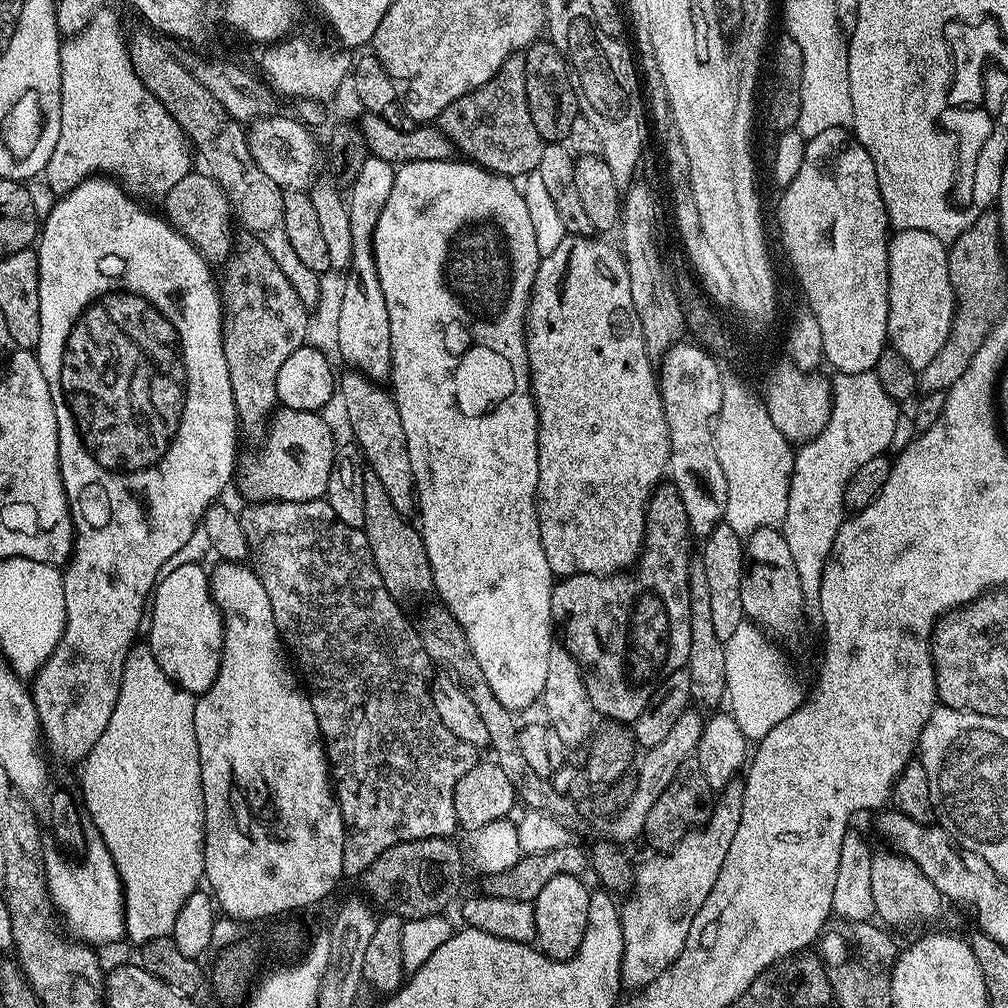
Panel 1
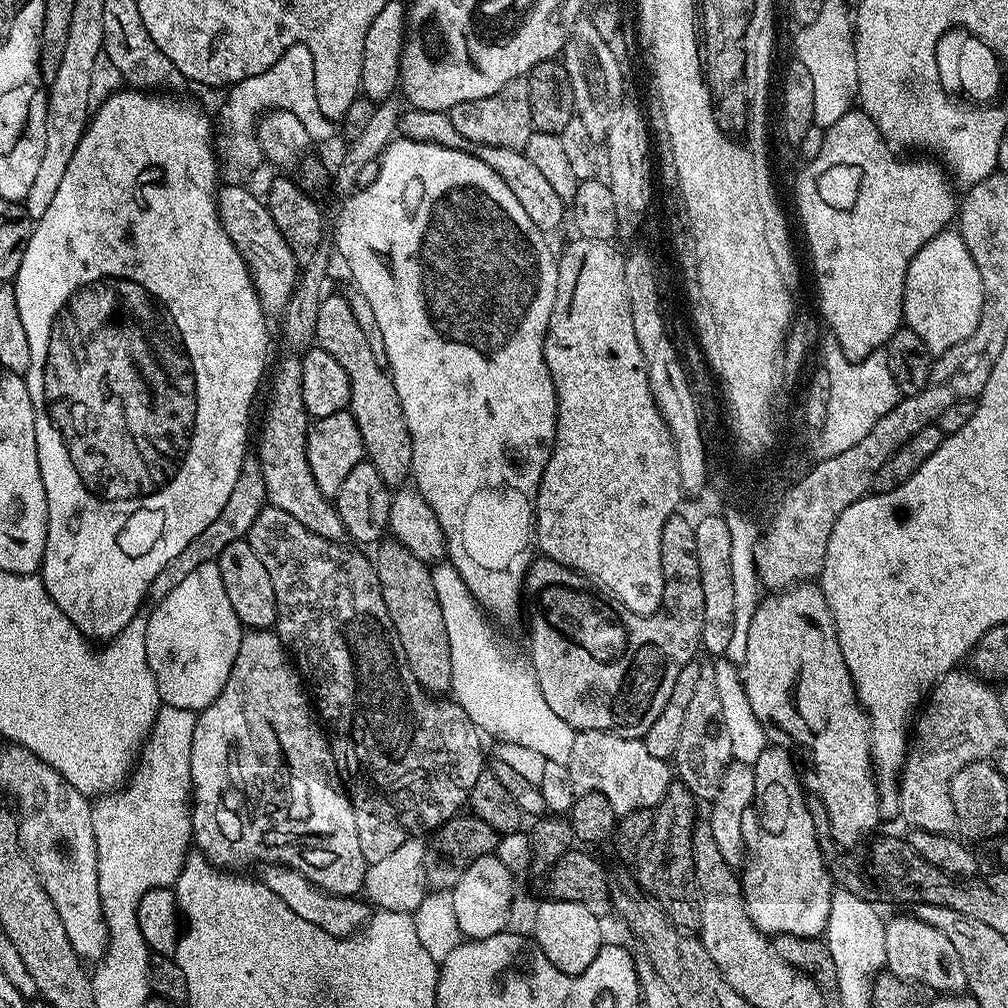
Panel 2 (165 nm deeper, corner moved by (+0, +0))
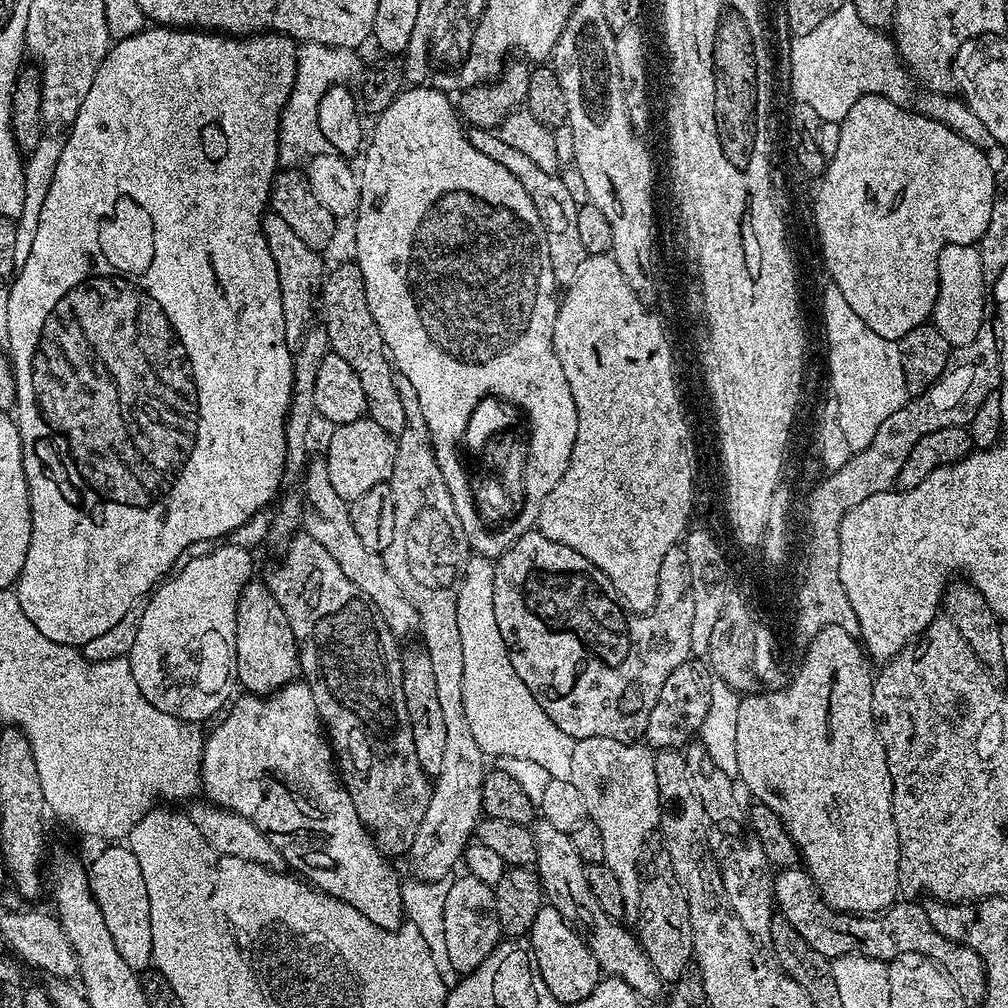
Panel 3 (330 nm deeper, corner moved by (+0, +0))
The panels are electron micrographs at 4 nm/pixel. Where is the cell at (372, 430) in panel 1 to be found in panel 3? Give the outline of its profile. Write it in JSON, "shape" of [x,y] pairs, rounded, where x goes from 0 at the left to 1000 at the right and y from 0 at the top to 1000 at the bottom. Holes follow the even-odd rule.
{"shape":[[[351,260],[337,262],[326,269],[319,279],[315,295],[316,313],[321,313],[319,324],[325,332],[325,344],[335,351],[335,355],[347,359],[359,387],[363,391],[364,416],[375,419],[385,429],[396,431],[403,426],[402,408],[390,384],[391,362],[379,339],[375,319],[367,312],[367,300],[363,300],[363,284],[359,280],[359,268]]]}

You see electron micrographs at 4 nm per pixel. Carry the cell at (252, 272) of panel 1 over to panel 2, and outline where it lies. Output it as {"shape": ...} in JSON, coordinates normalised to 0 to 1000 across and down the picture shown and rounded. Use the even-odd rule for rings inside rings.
{"shape":[[[286,357],[282,365],[278,365],[270,373],[270,390],[266,393],[266,406],[262,409],[262,422],[258,425],[258,465],[266,491],[265,499],[276,506],[284,506],[288,514],[296,514],[300,522],[312,530],[315,530],[324,536],[334,538],[342,535],[343,529],[339,522],[339,514],[333,508],[333,501],[326,493],[315,486],[315,478],[312,478],[312,470],[308,470],[308,458],[306,457],[306,427],[308,414],[304,407],[304,399],[300,399],[300,371],[298,370],[298,357]]]}

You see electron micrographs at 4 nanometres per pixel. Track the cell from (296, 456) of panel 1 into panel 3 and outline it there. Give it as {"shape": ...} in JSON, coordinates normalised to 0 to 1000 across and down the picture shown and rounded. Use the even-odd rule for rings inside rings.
{"shape":[[[364,415],[332,422],[328,428],[329,434],[325,437],[321,457],[323,466],[327,466],[327,479],[335,489],[335,494],[348,498],[359,494],[363,486],[371,486],[371,482],[388,477],[393,449],[390,430]]]}

